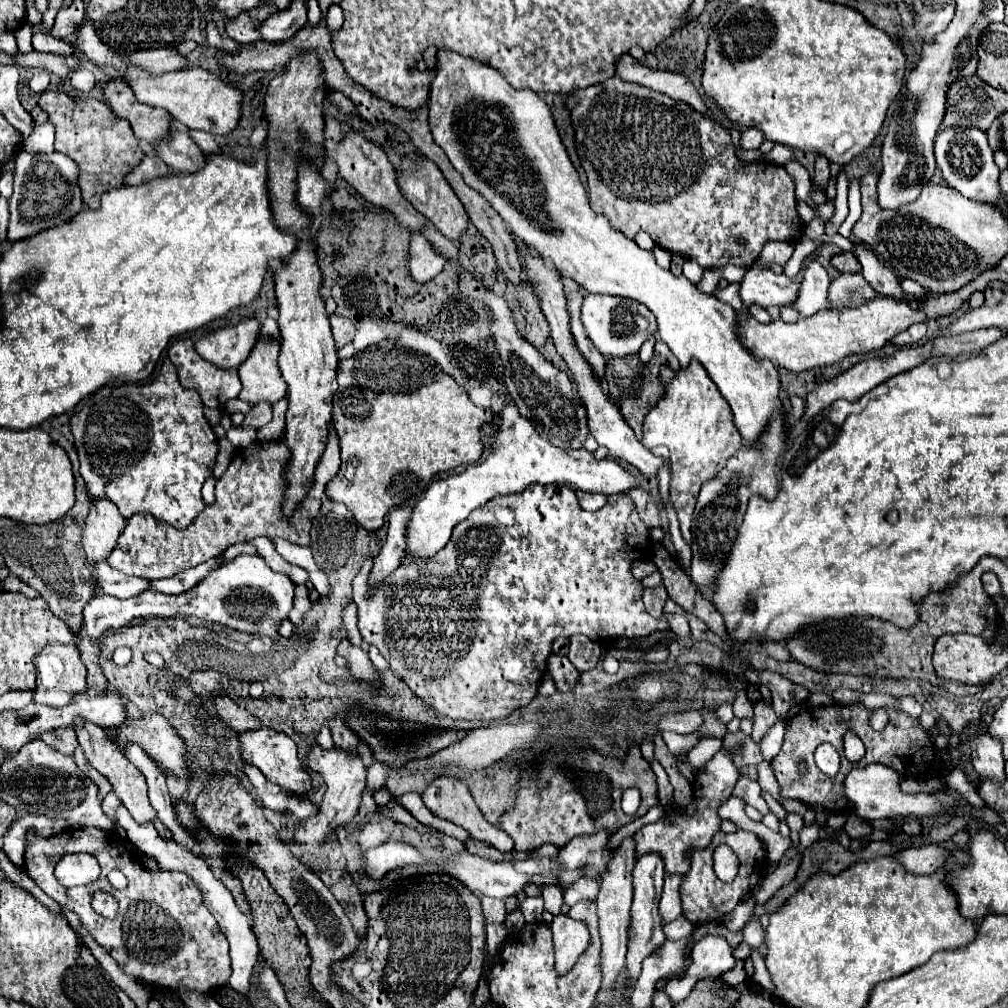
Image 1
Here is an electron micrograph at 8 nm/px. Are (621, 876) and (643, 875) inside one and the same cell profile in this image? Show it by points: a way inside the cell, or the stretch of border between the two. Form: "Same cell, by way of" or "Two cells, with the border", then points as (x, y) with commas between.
Two cells, with the border (626, 956), (629, 940), (628, 930), (631, 920), (630, 910), (634, 895), (632, 876), (637, 857)

